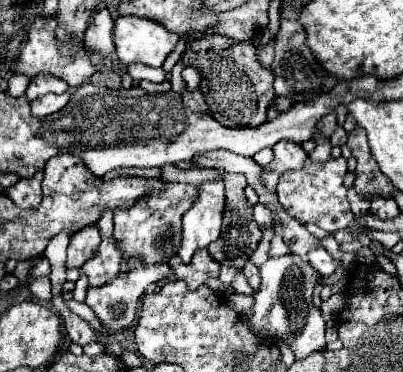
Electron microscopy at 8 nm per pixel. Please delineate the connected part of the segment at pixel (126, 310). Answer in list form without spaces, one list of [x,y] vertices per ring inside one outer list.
[[[140,259],[132,261],[132,271],[122,277],[122,279],[114,279],[112,283],[104,285],[104,287],[94,287],[88,289],[86,295],[86,305],[90,305],[96,313],[96,317],[100,319],[100,323],[110,329],[110,331],[126,331],[132,327],[132,323],[138,317],[138,303],[142,293],[146,291],[146,287],[150,283],[158,283],[162,279],[166,279],[170,275],[170,267],[168,265],[142,265]]]

